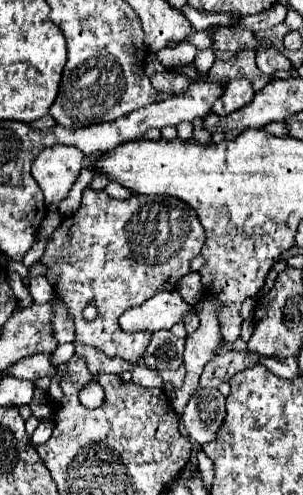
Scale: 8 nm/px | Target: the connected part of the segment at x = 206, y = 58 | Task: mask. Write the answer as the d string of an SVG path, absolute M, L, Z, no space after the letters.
M200 49L198 55L196 55L196 59L194 59L194 65L196 65L196 71L198 71L196 81L200 81L200 79L206 77L208 69L212 67L212 63L214 63L214 51L212 49Z

